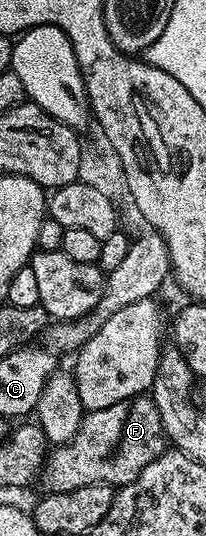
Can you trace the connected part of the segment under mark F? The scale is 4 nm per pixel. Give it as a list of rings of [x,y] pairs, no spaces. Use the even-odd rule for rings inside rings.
[[[147,394],[136,395],[133,399],[118,401],[118,405],[110,405],[110,409],[98,409],[85,414],[78,433],[68,443],[53,446],[49,450],[42,472],[42,483],[48,486],[51,493],[66,493],[70,489],[82,489],[82,485],[98,485],[108,483],[113,489],[126,486],[150,461],[157,459],[166,449],[166,436],[162,417],[158,417],[158,409]]]

